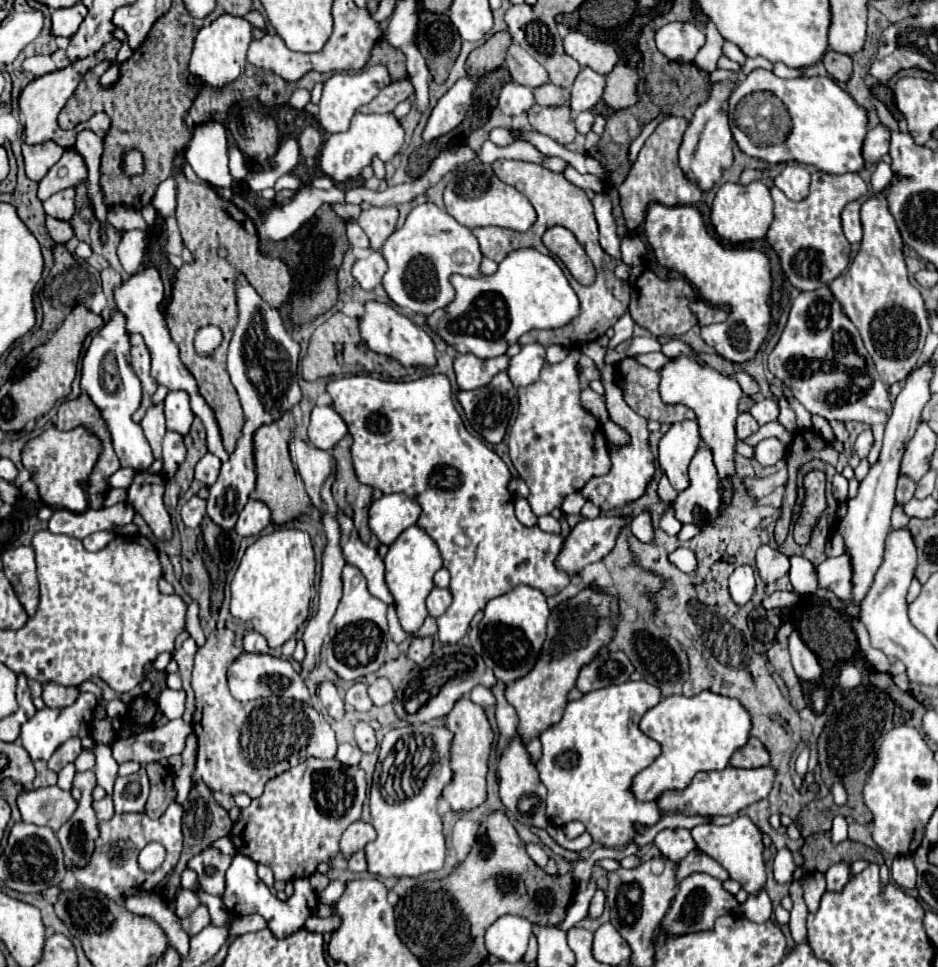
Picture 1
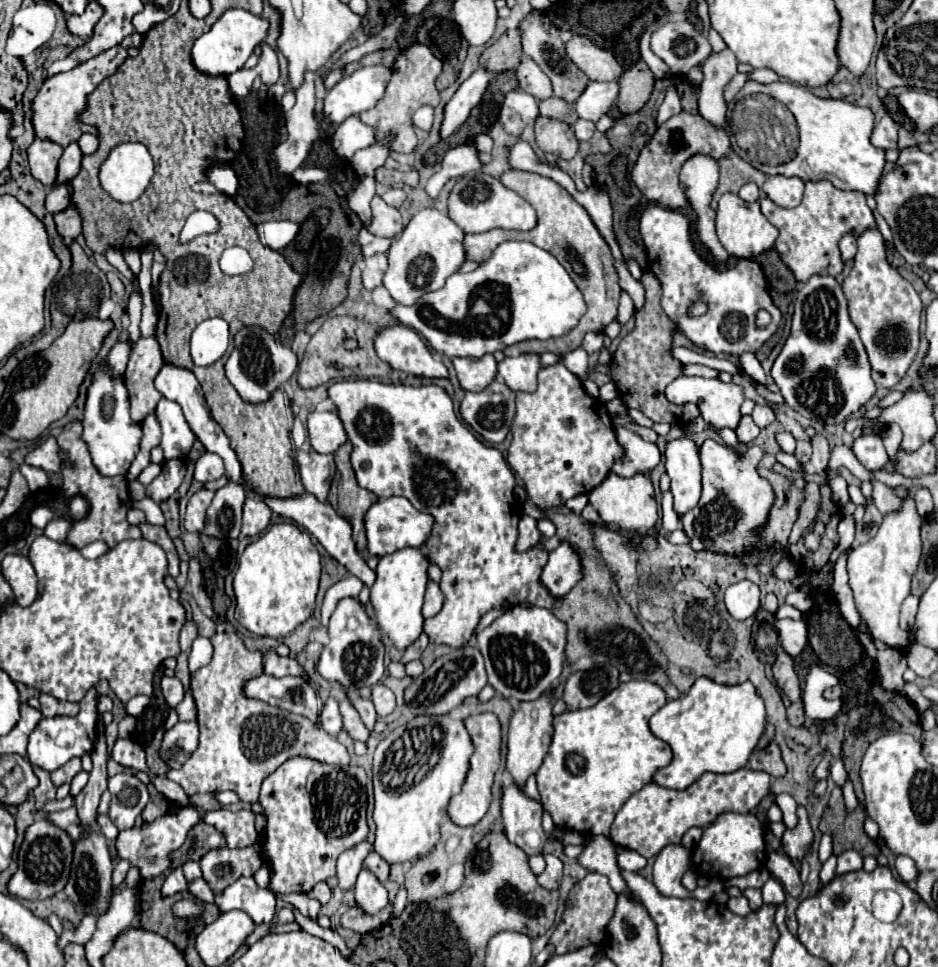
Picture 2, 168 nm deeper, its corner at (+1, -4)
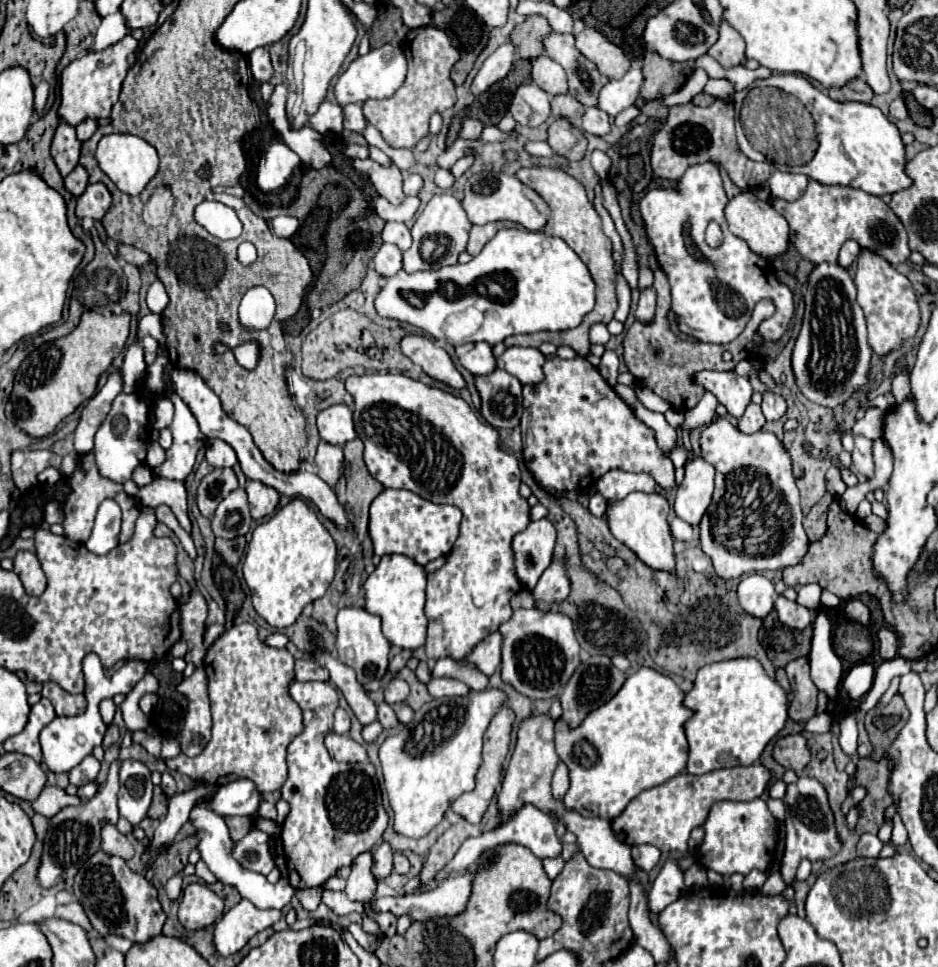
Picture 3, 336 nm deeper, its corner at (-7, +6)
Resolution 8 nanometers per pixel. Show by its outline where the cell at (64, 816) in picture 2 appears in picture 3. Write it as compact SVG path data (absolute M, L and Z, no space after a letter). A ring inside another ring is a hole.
M104 824L104 830L102 830L102 850L108 856L120 856L124 860L130 860L134 856L132 842L124 834L120 834L114 826L108 826L108 824Z

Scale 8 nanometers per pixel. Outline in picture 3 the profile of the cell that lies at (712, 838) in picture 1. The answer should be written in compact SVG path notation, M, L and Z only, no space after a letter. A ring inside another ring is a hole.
M762 798L750 802L716 802L704 822L704 840L696 862L722 876L732 876L736 872L748 874L754 868L766 872L776 854L776 826L778 820Z

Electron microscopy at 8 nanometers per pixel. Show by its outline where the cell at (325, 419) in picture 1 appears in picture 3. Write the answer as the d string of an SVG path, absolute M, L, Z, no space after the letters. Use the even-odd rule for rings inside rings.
M336 404L318 414L318 432L320 438L328 444L344 446L346 442L356 438L352 410L346 404Z

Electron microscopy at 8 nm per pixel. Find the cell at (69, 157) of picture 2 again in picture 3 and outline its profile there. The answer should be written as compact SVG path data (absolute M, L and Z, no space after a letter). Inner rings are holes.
M84 120L82 124L78 124L76 126L76 132L78 132L78 138L80 138L80 142L86 142L94 132L96 132L96 128L98 128L98 122L96 120Z

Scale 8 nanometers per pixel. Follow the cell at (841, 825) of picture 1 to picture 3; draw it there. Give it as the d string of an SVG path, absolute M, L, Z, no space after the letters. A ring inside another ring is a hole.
M846 716L840 720L840 746L846 754L854 754L858 748L858 726L856 716Z

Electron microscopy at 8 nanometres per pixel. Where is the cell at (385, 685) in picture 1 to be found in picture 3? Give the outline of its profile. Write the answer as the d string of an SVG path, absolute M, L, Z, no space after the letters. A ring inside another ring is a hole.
M392 678L384 690L384 698L390 706L394 706L394 704L402 704L408 698L408 692L410 692L408 684L402 678Z

